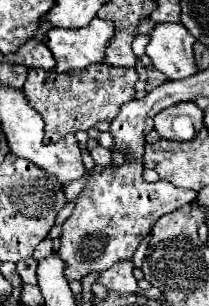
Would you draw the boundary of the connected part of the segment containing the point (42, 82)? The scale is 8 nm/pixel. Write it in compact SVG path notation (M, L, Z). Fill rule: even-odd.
M92 64L84 70L70 70L58 74L56 70L32 68L24 84L28 104L44 118L44 142L58 142L66 134L92 128L98 120L114 120L124 102L134 100L134 84L138 74L134 68L114 68L108 64Z

